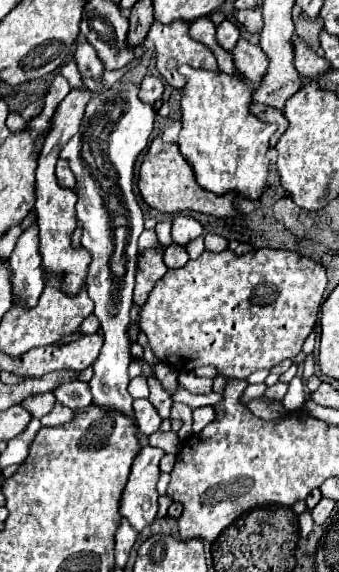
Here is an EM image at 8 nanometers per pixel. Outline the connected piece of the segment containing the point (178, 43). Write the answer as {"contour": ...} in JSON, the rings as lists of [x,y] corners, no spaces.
{"contour":[[[156,21],[156,23],[152,25],[150,33],[148,33],[148,41],[156,47],[156,67],[158,67],[160,75],[162,75],[162,77],[168,81],[168,85],[172,85],[174,89],[184,89],[184,85],[186,85],[186,79],[178,73],[178,67],[184,65],[184,63],[190,65],[190,67],[194,67],[194,69],[202,67],[202,69],[208,69],[208,71],[218,71],[214,53],[212,53],[206,45],[190,39],[190,35],[188,35],[188,23],[186,23],[186,21],[174,21],[174,23],[170,23],[170,25],[162,25],[162,23]]]}

